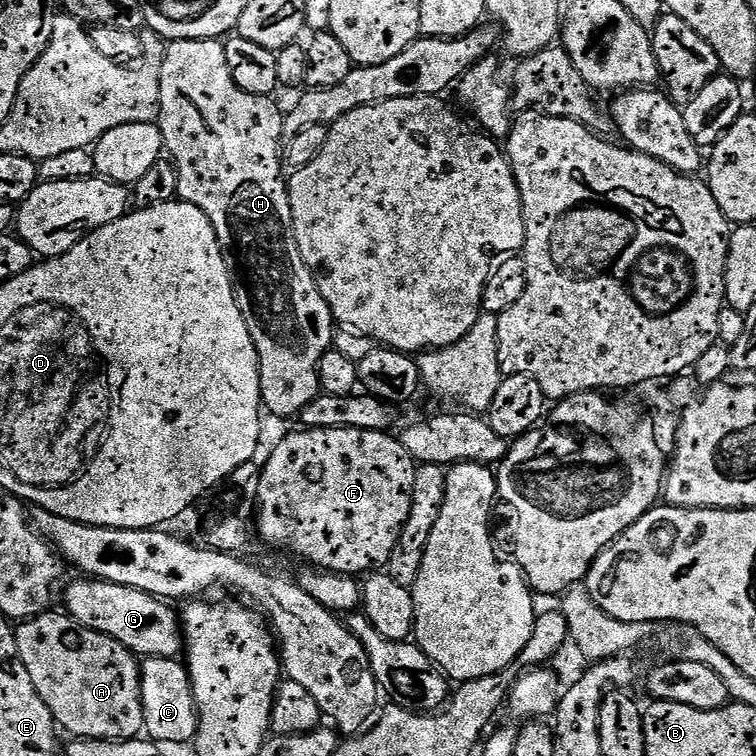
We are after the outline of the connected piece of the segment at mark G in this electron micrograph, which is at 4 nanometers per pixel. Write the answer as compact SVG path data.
M79 578L62 592L63 607L67 615L73 616L82 626L101 632L126 646L137 657L179 657L182 652L182 625L177 609L158 596L142 590L111 584L109 580Z

